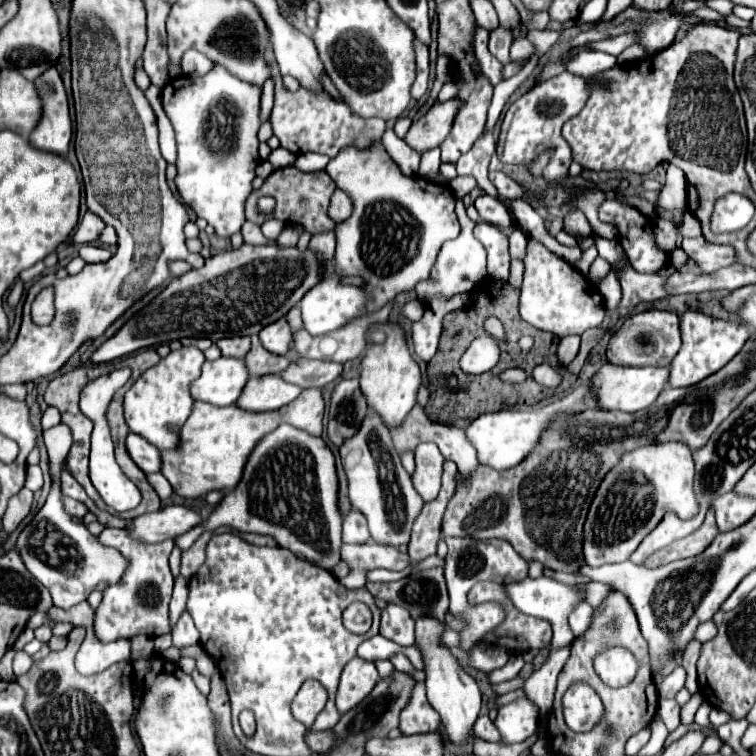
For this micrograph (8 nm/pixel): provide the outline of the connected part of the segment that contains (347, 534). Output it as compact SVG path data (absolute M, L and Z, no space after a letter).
M350 509L350 513L344 515L342 541L344 543L366 543L366 541L370 541L366 517L362 517L362 513L358 513L356 509Z

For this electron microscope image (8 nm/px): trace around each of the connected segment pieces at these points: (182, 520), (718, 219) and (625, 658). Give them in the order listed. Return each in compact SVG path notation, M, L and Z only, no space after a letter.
M168 505L156 513L136 517L128 525L128 531L140 541L160 543L166 539L176 539L200 523L202 515L198 511L182 505Z
M740 193L720 197L714 206L710 226L714 233L735 232L744 229L754 217L754 203Z
M610 647L594 657L594 669L610 687L624 687L638 673L638 659L628 649Z

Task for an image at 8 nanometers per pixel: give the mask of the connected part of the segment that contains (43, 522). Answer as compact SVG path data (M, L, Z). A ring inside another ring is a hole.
M60 423L44 431L44 445L50 455L50 473L52 473L50 495L44 507L20 531L16 549L26 569L50 591L54 605L60 609L70 609L76 603L86 601L94 589L104 591L106 585L118 581L126 569L126 559L116 549L100 545L98 537L94 537L84 525L74 523L72 515L64 511L62 493L60 493L60 471L62 471L62 461L66 459L72 445L70 429L64 423Z

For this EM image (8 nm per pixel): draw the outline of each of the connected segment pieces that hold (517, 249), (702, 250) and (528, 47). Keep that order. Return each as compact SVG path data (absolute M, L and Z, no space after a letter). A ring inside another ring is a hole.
M518 227L514 228L509 236L509 254L512 259L522 259L526 251L526 233L520 231Z
M703 236L697 239L683 239L682 249L704 273L716 273L718 269L724 269L736 263L734 247L710 243Z
M514 39L510 47L510 55L514 61L518 59L532 59L536 55L536 45L530 43L528 39Z

